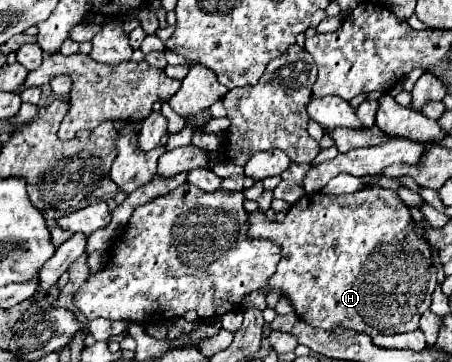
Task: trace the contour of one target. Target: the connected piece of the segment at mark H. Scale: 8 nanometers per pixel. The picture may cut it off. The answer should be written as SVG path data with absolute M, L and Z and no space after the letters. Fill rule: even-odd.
M374 185L350 195L304 195L288 209L282 223L270 221L262 211L255 211L258 209L256 201L245 200L244 209L250 213L248 235L272 239L282 249L278 271L270 277L266 291L280 289L292 301L302 321L320 329L342 325L370 337L418 329L418 319L430 309L430 295L436 289L436 265L432 263L430 245L414 231L408 205L404 205L392 189Z

